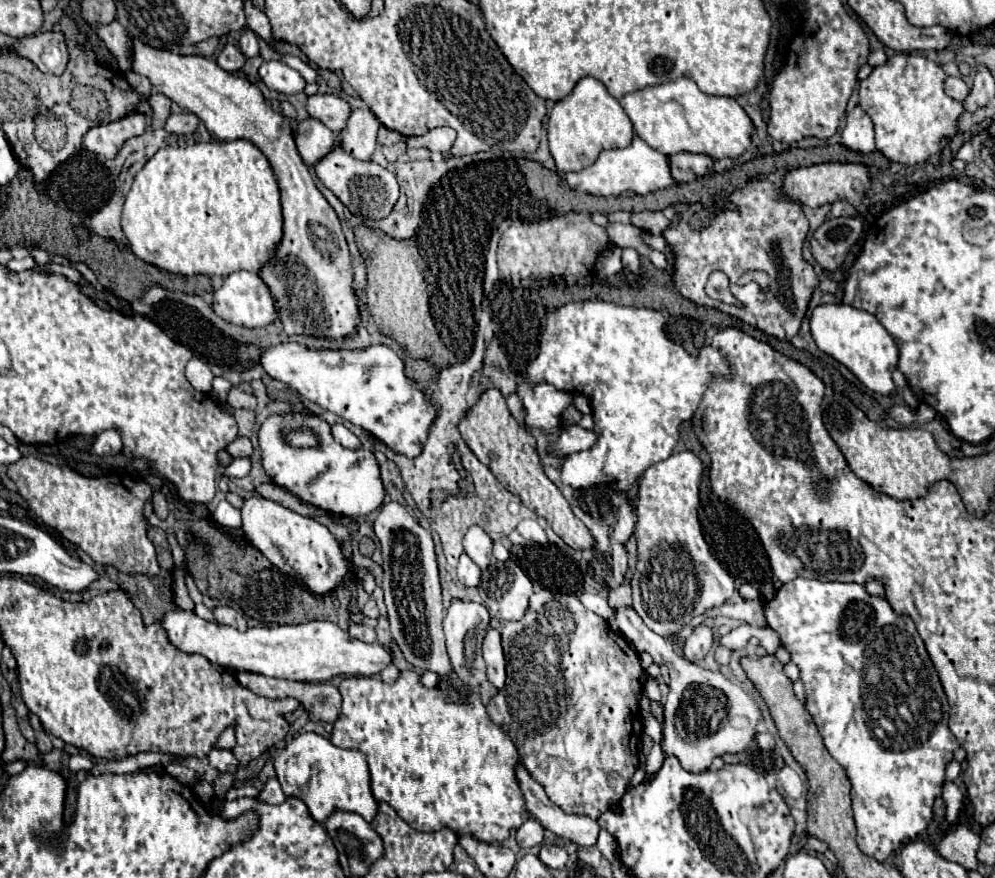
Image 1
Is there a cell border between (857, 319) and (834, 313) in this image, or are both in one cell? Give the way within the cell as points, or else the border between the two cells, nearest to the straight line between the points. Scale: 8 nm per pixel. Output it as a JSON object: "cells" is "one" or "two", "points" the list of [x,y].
{"cells":"one","points":[[845,319]]}

